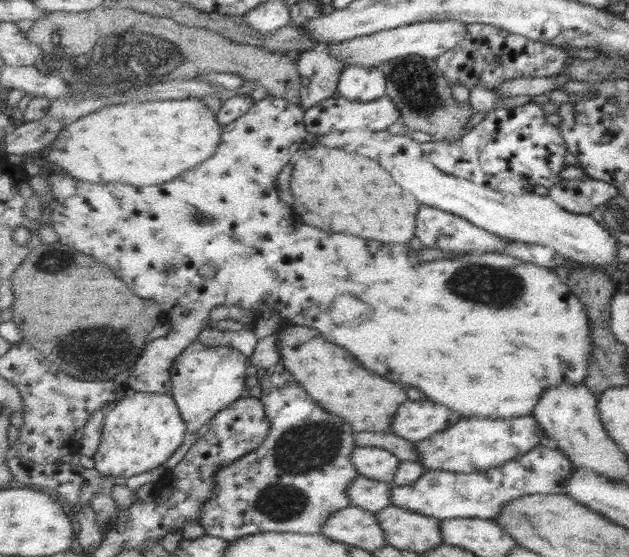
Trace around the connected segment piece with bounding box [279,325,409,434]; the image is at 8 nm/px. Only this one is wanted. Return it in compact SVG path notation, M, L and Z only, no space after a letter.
M289 325L279 330L281 337L281 363L291 369L299 385L307 389L319 405L343 417L358 432L391 433L393 418L403 402L409 400L405 388L381 374L373 374L345 348L329 342L319 330Z

